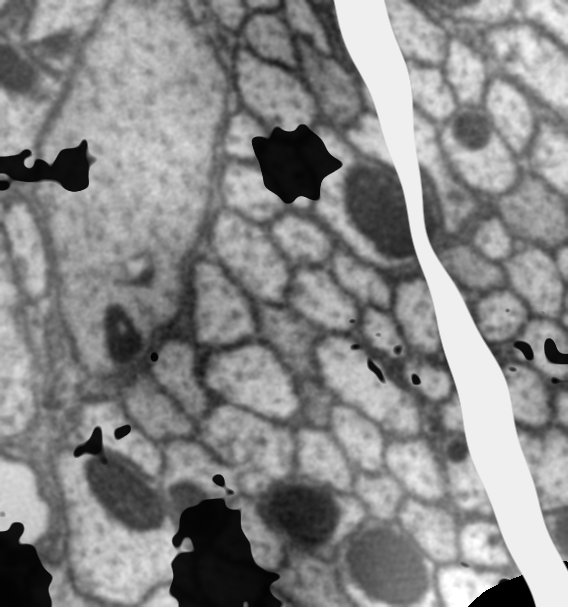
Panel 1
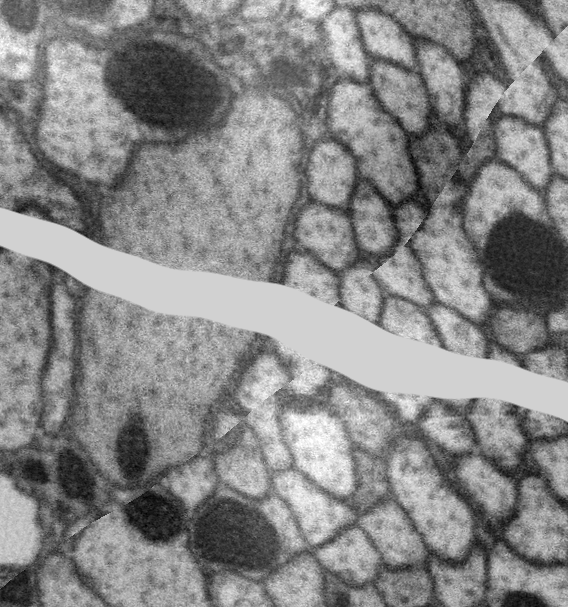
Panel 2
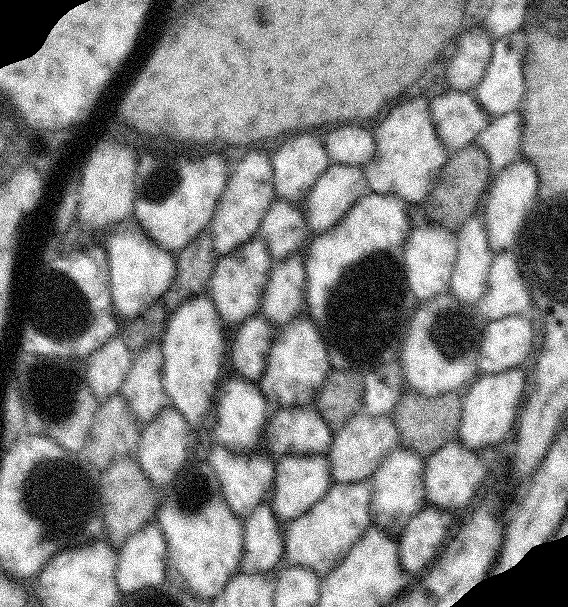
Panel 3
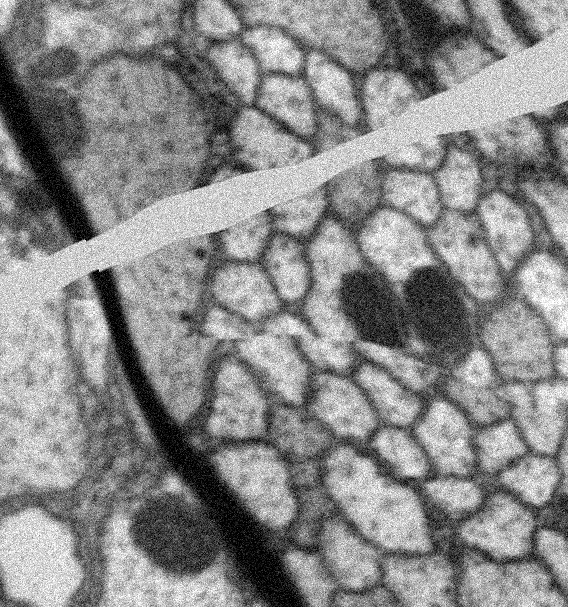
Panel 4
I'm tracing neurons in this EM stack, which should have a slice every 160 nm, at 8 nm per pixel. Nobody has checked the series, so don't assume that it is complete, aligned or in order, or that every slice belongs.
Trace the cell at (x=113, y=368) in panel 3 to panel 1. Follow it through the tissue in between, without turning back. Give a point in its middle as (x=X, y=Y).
(x=318, y=456)

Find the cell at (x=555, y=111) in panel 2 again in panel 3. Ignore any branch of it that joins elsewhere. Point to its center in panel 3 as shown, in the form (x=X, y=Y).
(x=507, y=294)

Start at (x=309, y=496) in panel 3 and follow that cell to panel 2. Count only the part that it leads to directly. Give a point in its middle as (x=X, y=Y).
(x=566, y=463)

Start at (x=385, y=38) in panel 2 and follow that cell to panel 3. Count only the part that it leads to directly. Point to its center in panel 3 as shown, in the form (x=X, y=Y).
(x=502, y=89)

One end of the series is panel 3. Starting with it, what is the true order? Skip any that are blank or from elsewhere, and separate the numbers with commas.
3, 1, 4, 2

